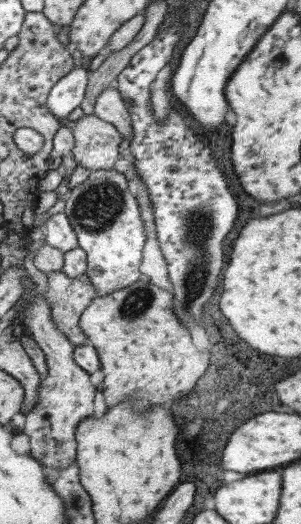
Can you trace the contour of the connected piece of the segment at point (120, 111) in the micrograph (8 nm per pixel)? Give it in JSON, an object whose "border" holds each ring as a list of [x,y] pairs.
{"border":[[[111,84],[105,85],[101,89],[101,93],[97,95],[95,99],[93,115],[109,124],[113,125],[121,138],[128,138],[131,140],[133,137],[133,130],[131,130],[131,118],[129,118],[129,112],[123,105],[123,100],[117,88],[113,88]]]}

